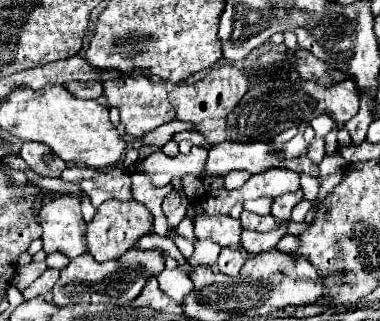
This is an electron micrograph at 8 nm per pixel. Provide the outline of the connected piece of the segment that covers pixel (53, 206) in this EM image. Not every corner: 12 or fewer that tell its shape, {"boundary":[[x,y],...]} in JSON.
{"boundary":[[79,197],[37,211],[45,253],[85,253],[87,225]]}

